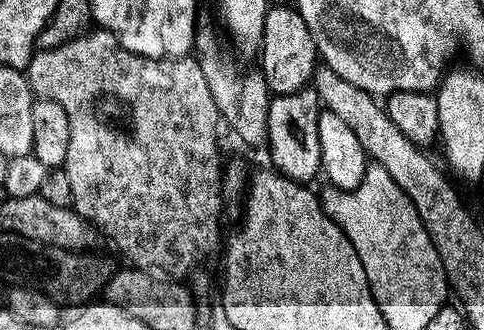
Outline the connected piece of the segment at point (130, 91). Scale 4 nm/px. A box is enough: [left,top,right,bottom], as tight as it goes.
[26,30,224,281]

